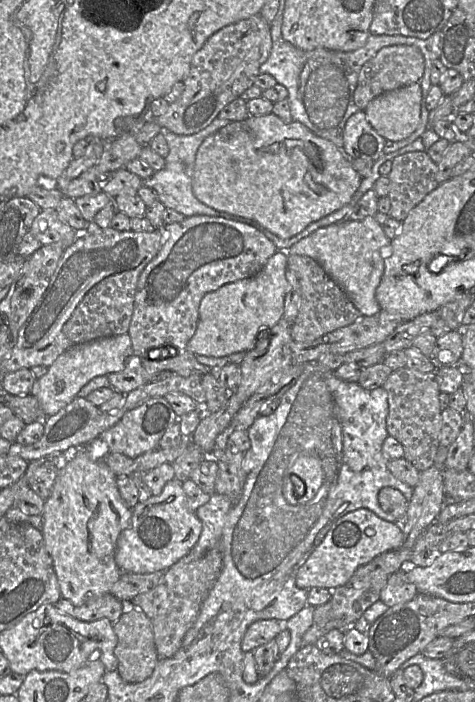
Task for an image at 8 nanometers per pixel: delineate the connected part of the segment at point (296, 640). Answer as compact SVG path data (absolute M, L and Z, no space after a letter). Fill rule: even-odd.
M307 605L291 619L282 622L283 628L287 628L290 632L291 640L284 653L277 660L277 666L270 677L275 677L285 669L292 656L302 647L304 633L314 624L314 610L315 607Z

